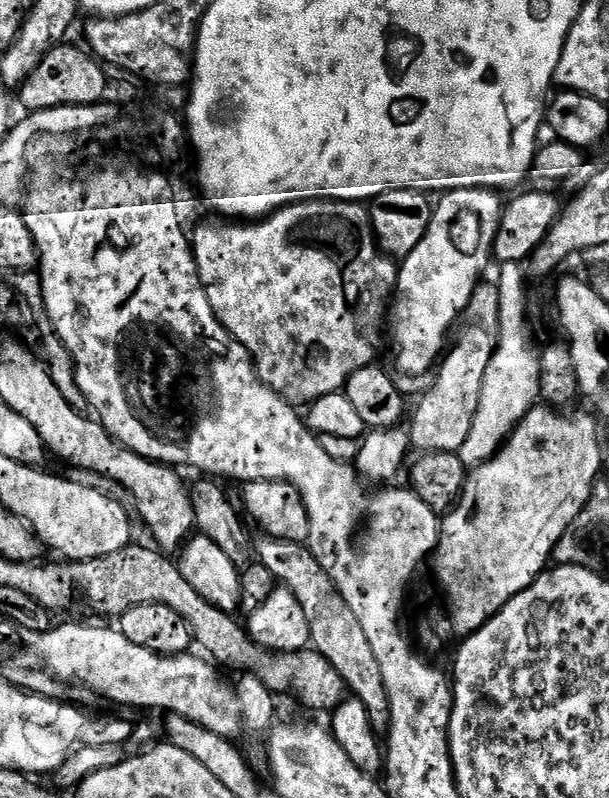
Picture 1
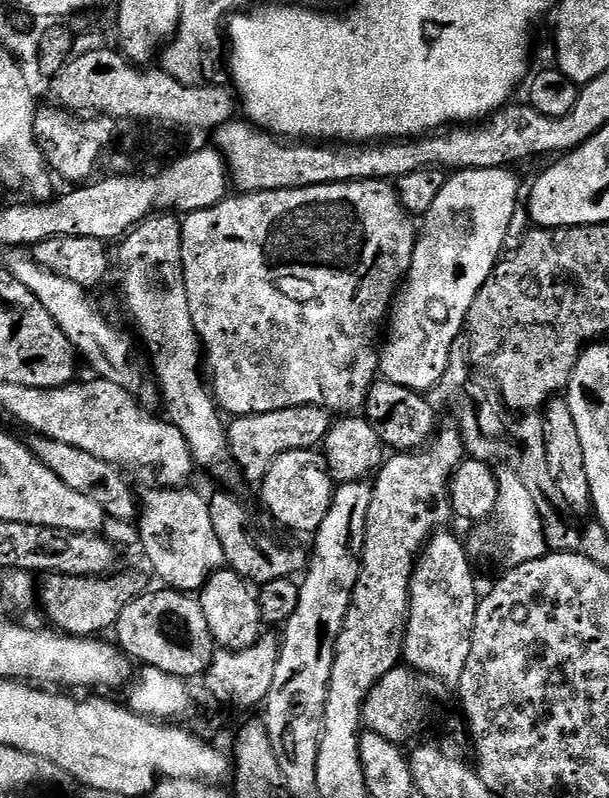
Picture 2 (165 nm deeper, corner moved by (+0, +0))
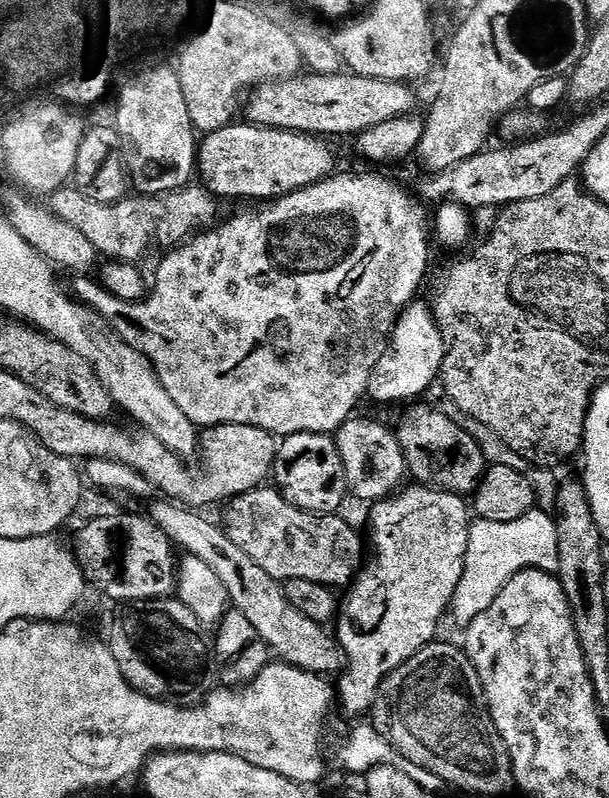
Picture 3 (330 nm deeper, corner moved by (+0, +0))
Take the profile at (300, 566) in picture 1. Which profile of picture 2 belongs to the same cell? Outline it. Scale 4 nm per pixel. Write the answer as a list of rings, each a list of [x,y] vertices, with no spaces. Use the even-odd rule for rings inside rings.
[[[153,214],[141,220],[131,232],[127,233],[119,241],[118,247],[120,247],[120,268],[124,273],[120,276],[120,284],[124,287],[124,304],[128,307],[128,312],[132,315],[132,324],[136,327],[136,332],[140,335],[140,340],[144,343],[146,351],[152,355],[152,368],[156,371],[156,380],[160,383],[160,392],[164,395],[164,408],[168,411],[166,414],[167,419],[173,424],[174,427],[180,428],[182,437],[186,440],[186,446],[189,448],[189,452],[192,455],[192,463],[197,469],[200,468],[204,472],[209,472],[216,480],[221,480],[221,485],[232,486],[236,478],[238,479],[238,467],[236,461],[232,459],[232,452],[228,447],[228,433],[226,429],[225,421],[220,421],[222,417],[221,409],[218,407],[211,391],[206,387],[206,380],[200,377],[200,368],[202,372],[202,345],[200,343],[200,337],[196,335],[194,326],[192,325],[192,319],[190,318],[190,310],[188,309],[188,299],[186,298],[186,286],[184,285],[184,267],[182,266],[182,238],[180,237],[180,225],[181,221],[172,214]]]

